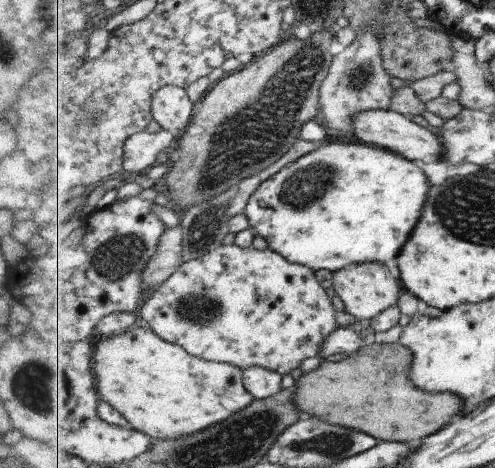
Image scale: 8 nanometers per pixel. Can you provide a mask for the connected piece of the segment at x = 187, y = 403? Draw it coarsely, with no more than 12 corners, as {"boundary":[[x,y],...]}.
{"boundary":[[150,327],[96,339],[100,399],[157,441],[255,400]]}

